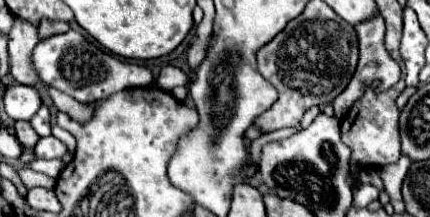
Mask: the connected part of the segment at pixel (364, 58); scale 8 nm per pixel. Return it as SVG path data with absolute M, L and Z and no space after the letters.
M374 16L374 20L366 20L366 24L358 24L356 32L358 32L358 42L360 42L360 60L358 60L356 72L350 78L348 86L332 102L334 116L338 116L338 118L342 118L350 110L350 104L354 104L354 100L358 100L362 96L364 88L370 86L374 80L384 82L384 88L394 86L400 80L400 68L398 68L398 64L390 58L390 54L384 48L384 20L382 20L382 16Z

